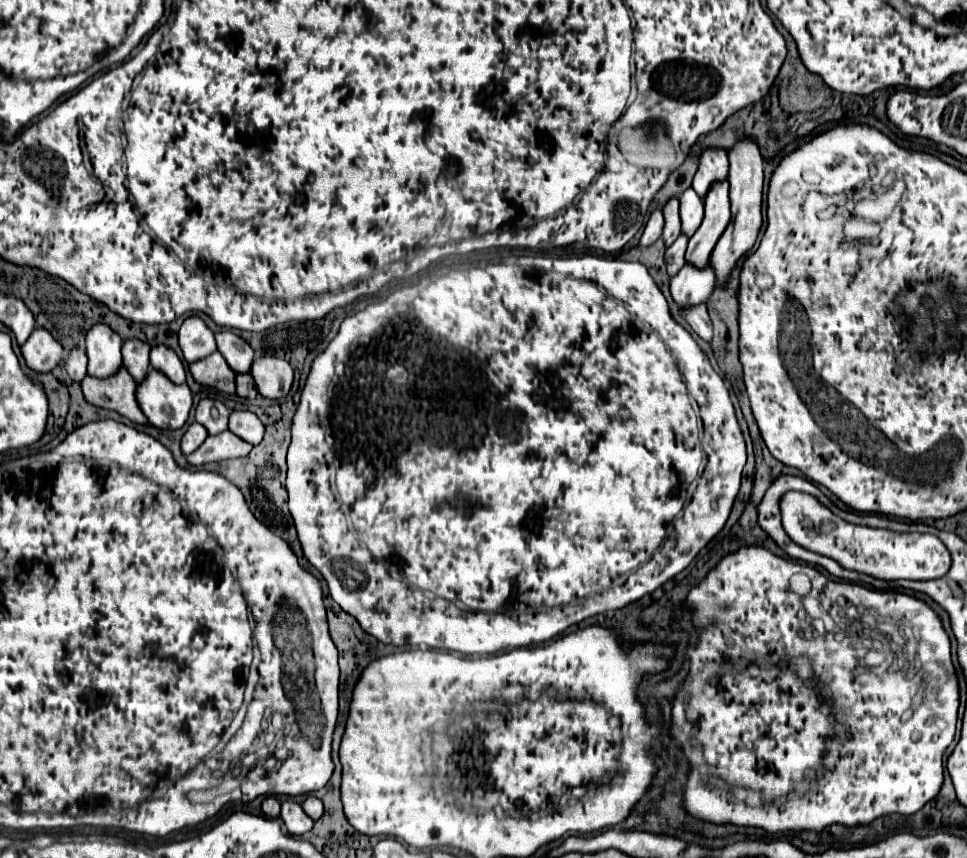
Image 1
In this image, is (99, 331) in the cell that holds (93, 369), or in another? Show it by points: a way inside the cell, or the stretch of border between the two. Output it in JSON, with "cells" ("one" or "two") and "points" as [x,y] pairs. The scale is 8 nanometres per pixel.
{"cells":"one","points":[[100,356]]}

